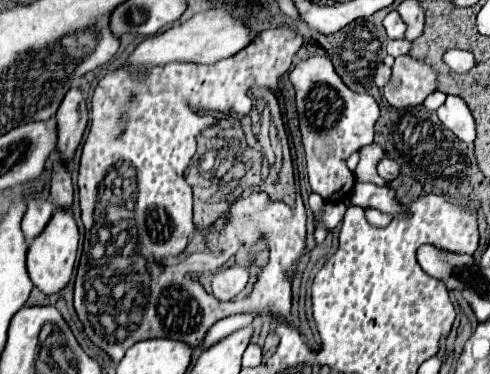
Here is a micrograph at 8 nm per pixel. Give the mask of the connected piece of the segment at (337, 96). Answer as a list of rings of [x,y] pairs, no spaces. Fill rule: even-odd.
[[[314,56],[298,62],[298,66],[290,72],[290,82],[296,90],[310,190],[320,194],[324,200],[344,200],[354,186],[354,174],[348,170],[346,160],[356,148],[372,142],[380,108],[370,94],[352,92],[326,56]]]

